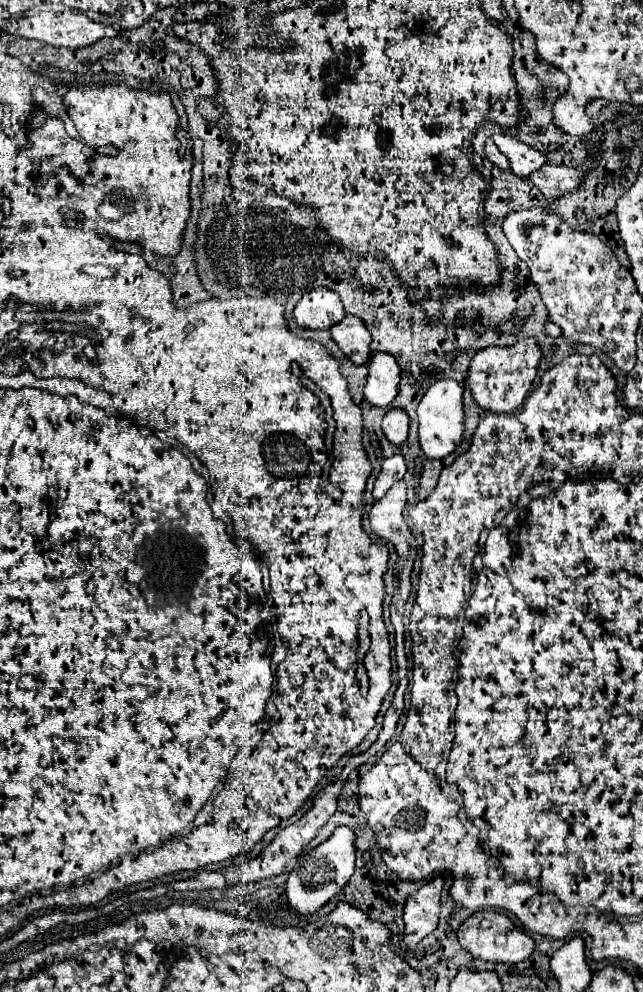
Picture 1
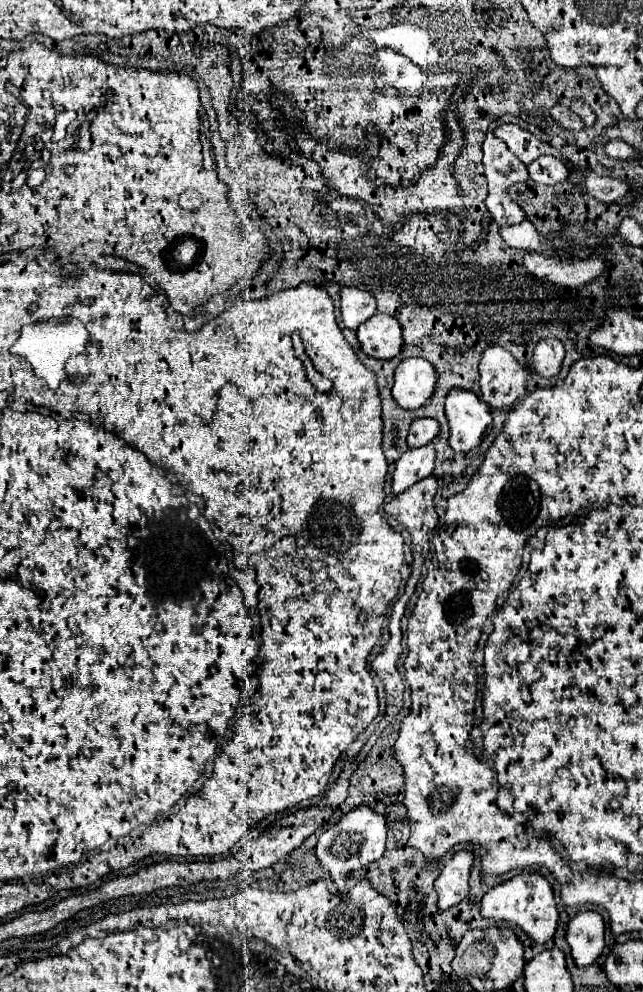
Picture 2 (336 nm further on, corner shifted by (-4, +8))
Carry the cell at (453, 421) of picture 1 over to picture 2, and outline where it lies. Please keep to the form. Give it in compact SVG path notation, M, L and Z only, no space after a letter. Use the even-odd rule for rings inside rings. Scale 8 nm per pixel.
M452 390L446 396L446 420L450 426L450 448L468 452L476 448L492 426L490 408L470 390Z

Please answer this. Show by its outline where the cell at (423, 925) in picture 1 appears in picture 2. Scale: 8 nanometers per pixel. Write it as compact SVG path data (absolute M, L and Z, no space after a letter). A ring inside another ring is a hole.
M456 852L454 858L446 862L440 876L434 882L434 888L438 892L438 910L446 910L450 906L456 906L466 894L468 894L468 878L472 868L472 852Z

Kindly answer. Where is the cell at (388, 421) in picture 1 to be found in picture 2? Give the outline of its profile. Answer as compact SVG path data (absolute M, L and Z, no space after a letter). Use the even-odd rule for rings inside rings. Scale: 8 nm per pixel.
M418 418L412 422L410 432L408 432L408 446L410 448L420 448L432 442L440 432L440 424L432 418Z

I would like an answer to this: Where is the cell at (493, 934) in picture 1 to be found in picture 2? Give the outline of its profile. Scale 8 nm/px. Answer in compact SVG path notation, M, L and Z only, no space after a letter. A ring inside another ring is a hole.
M518 874L512 880L498 884L482 896L482 918L494 922L512 922L536 944L548 942L556 932L558 910L550 884L540 874Z

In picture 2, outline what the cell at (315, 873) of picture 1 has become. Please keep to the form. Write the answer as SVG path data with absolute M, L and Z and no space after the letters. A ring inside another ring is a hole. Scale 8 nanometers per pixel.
M358 806L344 814L334 826L330 826L316 844L316 856L320 860L320 866L328 870L330 878L334 880L336 888L342 890L348 876L354 870L364 868L370 862L376 862L384 854L384 842L386 842L386 818L382 814L376 814L368 806Z

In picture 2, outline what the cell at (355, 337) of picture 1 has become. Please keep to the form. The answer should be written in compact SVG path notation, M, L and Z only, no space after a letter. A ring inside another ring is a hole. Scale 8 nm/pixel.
M380 312L360 324L356 334L362 352L378 360L390 360L402 348L402 330L398 320Z

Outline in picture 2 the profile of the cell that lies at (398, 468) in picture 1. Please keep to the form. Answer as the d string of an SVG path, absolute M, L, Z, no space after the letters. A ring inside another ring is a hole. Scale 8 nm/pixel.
M426 444L422 448L410 448L402 454L392 476L392 492L400 494L418 480L430 476L434 470L434 448Z

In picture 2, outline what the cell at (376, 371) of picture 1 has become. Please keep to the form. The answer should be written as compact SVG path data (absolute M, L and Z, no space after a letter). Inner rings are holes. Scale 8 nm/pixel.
M406 358L394 374L392 398L406 410L420 408L434 392L436 370L424 358Z

